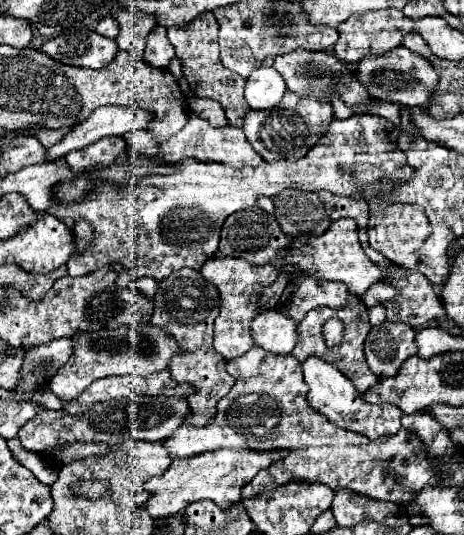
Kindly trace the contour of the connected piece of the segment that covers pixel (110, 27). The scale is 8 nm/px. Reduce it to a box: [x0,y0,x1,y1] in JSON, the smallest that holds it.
[96,17,118,39]

